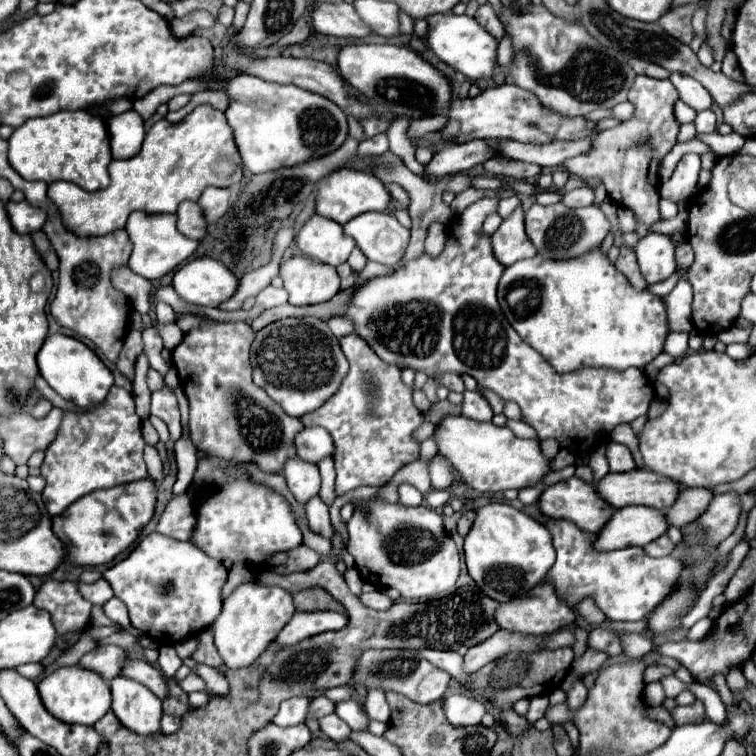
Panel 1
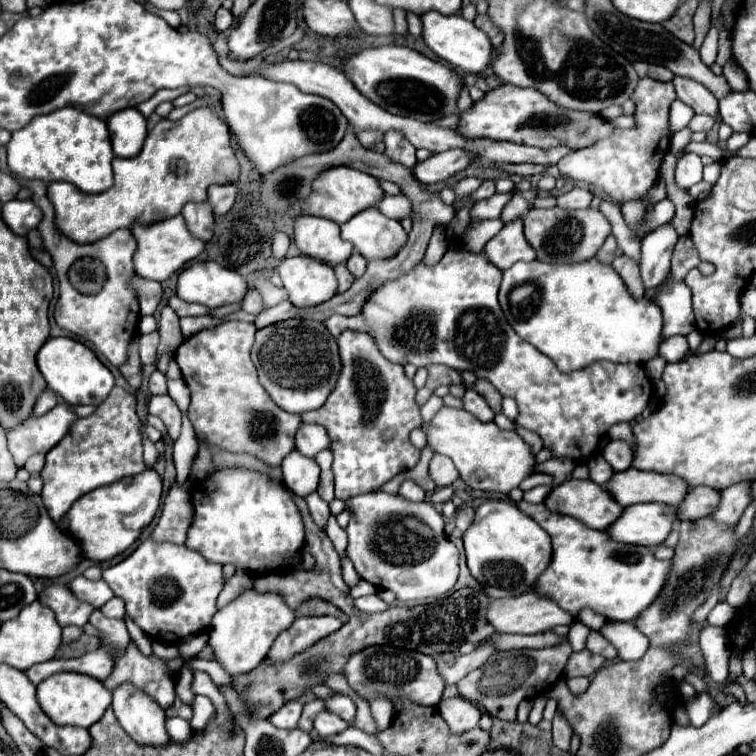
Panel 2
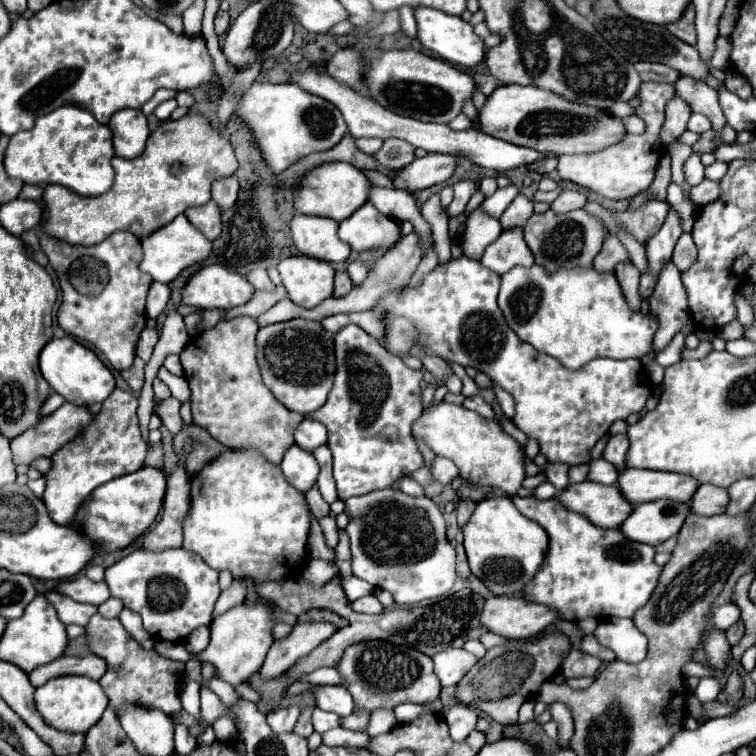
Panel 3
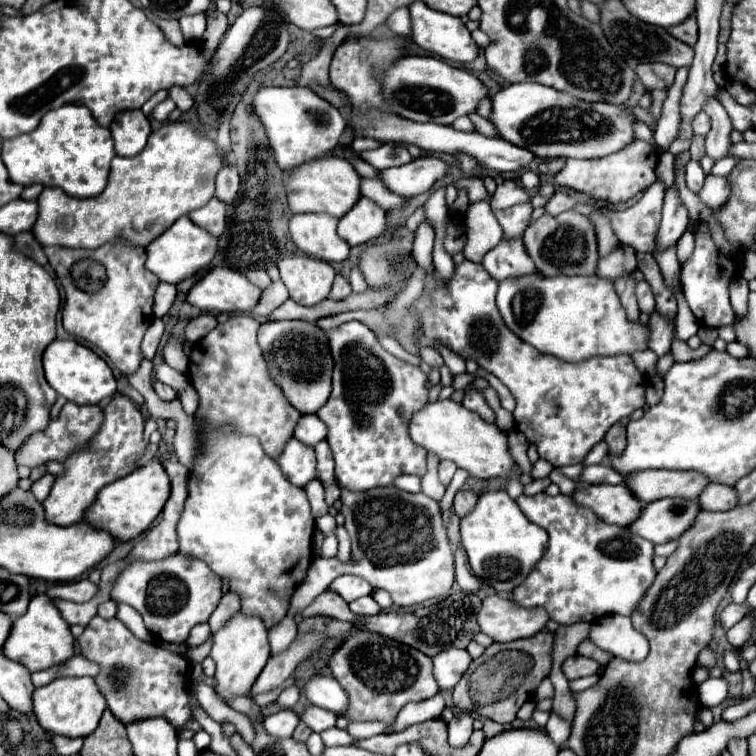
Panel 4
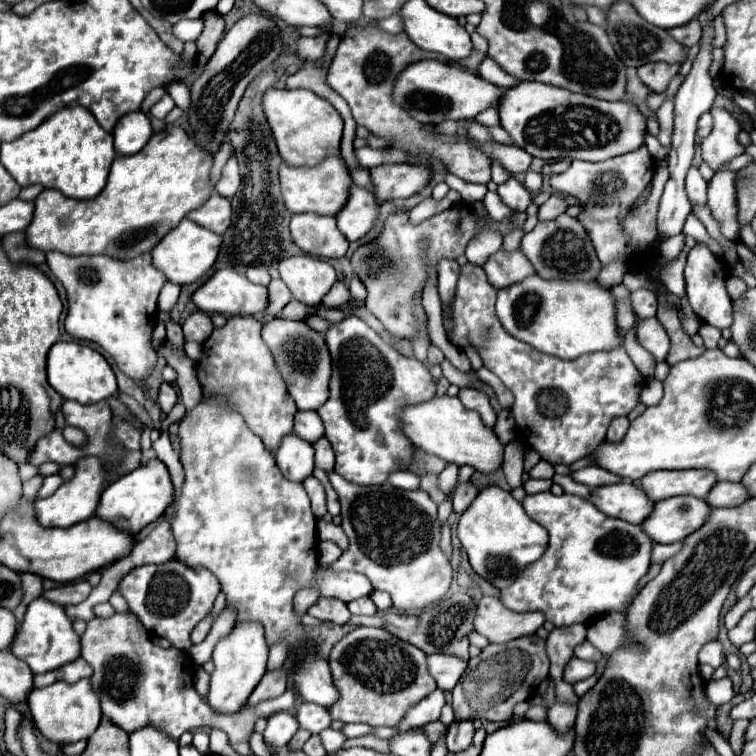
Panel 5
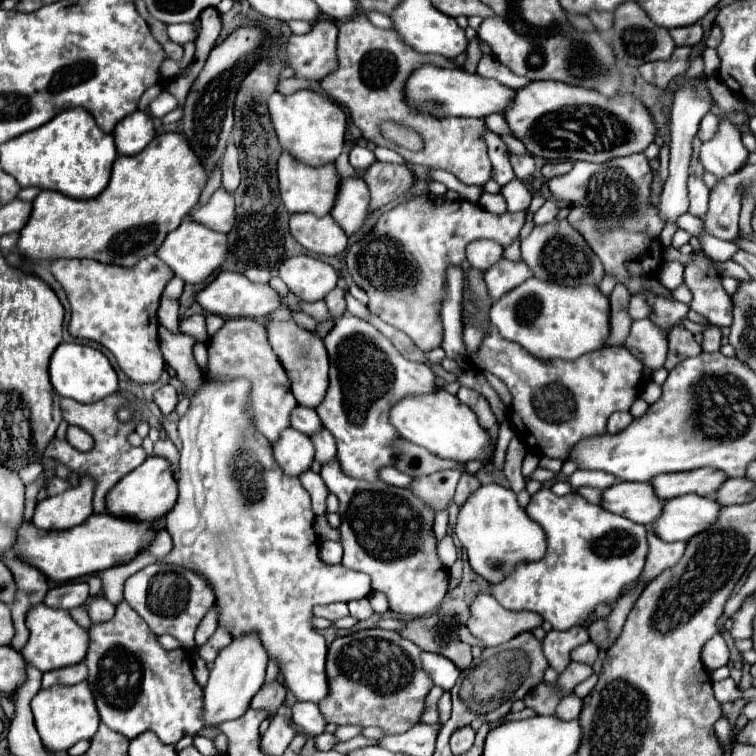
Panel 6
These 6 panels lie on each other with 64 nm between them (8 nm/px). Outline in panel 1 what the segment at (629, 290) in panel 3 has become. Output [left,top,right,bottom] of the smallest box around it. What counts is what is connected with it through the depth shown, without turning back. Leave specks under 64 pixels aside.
[614,248,648,290]

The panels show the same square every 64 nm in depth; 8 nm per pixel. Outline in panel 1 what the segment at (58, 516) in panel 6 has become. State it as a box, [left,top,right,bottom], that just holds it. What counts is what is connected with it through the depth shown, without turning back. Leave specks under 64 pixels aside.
[40,386,146,516]

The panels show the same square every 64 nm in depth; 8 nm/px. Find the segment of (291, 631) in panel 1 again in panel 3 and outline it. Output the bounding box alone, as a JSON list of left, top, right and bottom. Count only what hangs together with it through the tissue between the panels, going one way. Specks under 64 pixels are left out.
[260,622,336,680]

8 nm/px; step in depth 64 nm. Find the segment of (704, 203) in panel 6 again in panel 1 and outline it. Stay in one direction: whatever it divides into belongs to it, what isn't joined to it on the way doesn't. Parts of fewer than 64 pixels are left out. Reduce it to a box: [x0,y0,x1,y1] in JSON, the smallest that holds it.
[660,154,700,202]

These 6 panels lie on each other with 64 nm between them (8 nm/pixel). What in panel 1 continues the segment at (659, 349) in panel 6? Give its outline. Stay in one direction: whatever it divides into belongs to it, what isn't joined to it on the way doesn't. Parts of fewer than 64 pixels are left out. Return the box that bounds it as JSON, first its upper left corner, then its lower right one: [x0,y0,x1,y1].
[662,270,693,332]

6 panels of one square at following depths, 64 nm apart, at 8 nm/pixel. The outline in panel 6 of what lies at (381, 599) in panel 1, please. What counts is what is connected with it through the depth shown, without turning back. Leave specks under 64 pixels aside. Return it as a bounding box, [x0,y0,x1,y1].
[348,598,374,620]

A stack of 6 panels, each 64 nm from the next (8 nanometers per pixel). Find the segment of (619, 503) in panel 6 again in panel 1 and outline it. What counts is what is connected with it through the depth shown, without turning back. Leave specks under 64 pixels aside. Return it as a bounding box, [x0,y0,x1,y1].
[540,478,614,532]

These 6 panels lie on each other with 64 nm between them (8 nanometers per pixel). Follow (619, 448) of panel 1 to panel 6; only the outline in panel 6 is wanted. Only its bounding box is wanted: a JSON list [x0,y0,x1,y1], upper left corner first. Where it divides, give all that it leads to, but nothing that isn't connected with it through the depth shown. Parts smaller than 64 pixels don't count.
[608,412,632,434]

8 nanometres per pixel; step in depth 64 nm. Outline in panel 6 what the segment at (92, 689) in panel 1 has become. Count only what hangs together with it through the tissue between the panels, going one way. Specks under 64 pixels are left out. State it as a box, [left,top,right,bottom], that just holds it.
[32,682,100,752]

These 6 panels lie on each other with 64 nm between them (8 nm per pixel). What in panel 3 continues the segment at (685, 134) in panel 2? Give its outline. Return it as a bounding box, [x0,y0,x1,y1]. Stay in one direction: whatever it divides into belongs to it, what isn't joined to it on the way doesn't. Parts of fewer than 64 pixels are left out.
[670,142,692,198]

